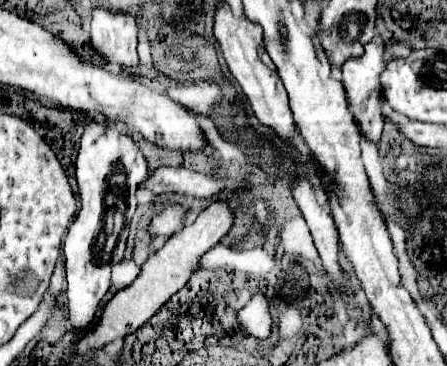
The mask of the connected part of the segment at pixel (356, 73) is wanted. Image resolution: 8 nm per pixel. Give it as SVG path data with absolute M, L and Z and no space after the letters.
M375 35L369 43L363 45L363 55L361 57L351 57L347 59L347 63L343 63L343 85L347 91L347 99L349 99L349 109L357 119L359 129L371 137L375 143L379 143L381 131L383 131L383 113L381 113L381 105L383 95L381 95L381 73L385 71L385 57L383 57L383 49L385 49L385 41L381 35Z

